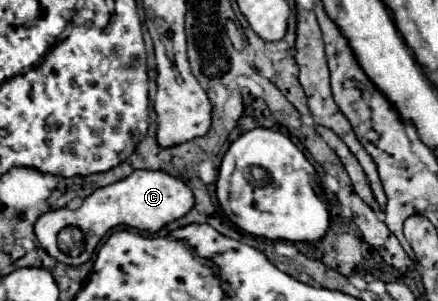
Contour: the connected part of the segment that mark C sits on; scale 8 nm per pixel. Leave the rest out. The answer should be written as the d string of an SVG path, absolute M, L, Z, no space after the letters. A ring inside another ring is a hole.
M136 169L132 175L128 175L128 177L124 177L122 181L116 181L116 183L112 183L112 185L106 185L106 187L100 187L100 189L96 189L92 195L88 195L86 199L84 199L84 203L76 209L76 211L72 211L72 209L66 209L66 207L62 207L62 209L56 209L56 211L48 211L48 213L44 213L44 215L40 215L38 217L38 221L36 221L36 225L34 225L34 233L36 233L36 239L38 239L38 243L40 243L40 247L50 255L50 257L54 257L56 261L60 261L60 263L64 263L64 265L82 265L82 263L86 263L90 257L92 257L92 253L94 253L94 249L98 247L98 243L100 243L100 239L112 229L112 227L116 227L116 225L128 225L128 227L136 227L136 229L140 229L140 231L150 231L150 233L156 233L162 225L166 225L166 223L170 223L170 221L174 221L174 219L180 219L180 217L184 217L190 209L192 209L192 205L194 205L194 197L192 197L192 191L188 189L188 185L184 183L184 181L180 181L180 179L176 179L176 177L172 177L172 175L168 175L168 173L164 173L164 171L150 171L150 169ZM68 229L68 237L64 237L64 239L58 239L58 233L60 231L66 231Z

